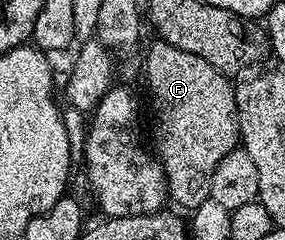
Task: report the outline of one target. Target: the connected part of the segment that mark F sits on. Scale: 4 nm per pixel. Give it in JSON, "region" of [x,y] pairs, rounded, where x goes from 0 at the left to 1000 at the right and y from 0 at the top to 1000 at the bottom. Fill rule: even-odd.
{"region":[[[547,175],[523,200],[523,221],[509,233],[509,350],[523,363],[523,400],[537,413],[537,483],[551,496],[551,617],[544,613],[544,650],[561,671],[568,704],[579,717],[582,775],[589,783],[589,829],[596,838],[639,850],[653,875],[691,867],[709,842],[733,829],[733,779],[740,775],[740,725],[768,675],[811,633],[818,617],[835,613],[846,529],[832,504],[832,446],[825,442],[825,392],[818,388],[821,354],[807,321],[786,317],[740,258],[698,242],[698,225],[663,225],[656,208],[635,208],[575,175]]]}

